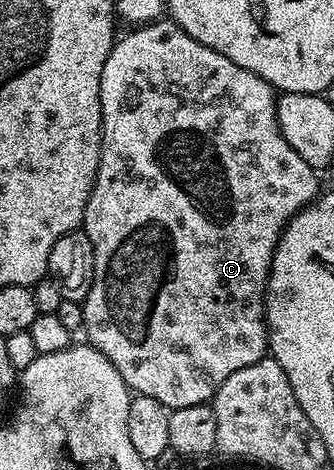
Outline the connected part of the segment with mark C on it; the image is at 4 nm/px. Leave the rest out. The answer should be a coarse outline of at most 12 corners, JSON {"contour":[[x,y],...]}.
{"contour":[[179,24],[114,41],[88,345],[212,403],[318,197],[278,95]]}

